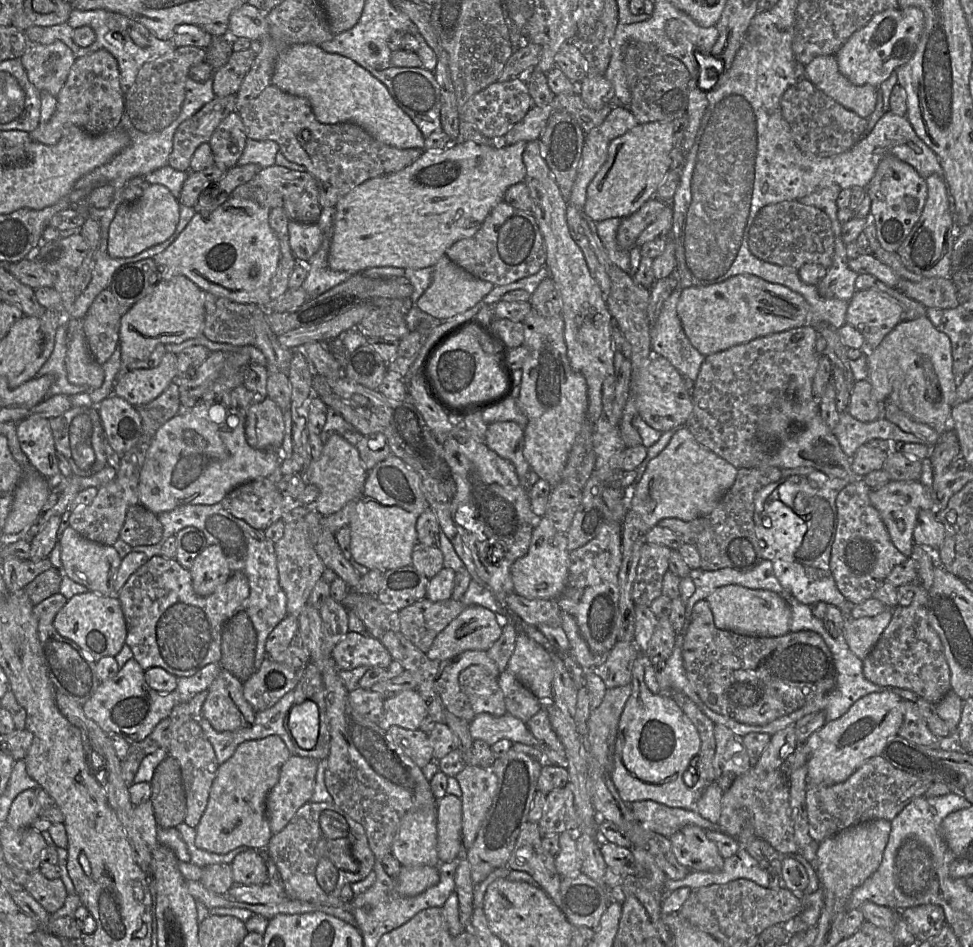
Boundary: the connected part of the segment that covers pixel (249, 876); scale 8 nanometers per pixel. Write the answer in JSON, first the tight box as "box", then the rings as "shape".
{"box":[231,849,268,885],"shape":[[[247,849],[231,863],[234,885],[261,885],[268,880],[266,862],[260,851]]]}

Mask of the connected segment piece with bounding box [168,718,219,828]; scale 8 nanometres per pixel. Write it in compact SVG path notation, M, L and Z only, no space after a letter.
M198 718L185 722L175 733L168 748L168 755L175 758L181 769L186 797L186 815L183 823L196 828L207 806L210 789L219 764L212 744L205 736Z

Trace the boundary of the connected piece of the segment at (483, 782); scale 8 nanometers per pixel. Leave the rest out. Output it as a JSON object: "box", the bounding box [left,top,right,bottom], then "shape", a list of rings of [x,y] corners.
{"box":[455,764,498,850],"shape":[[[471,764],[455,778],[462,790],[462,844],[468,850],[493,803],[498,779],[491,768]]]}

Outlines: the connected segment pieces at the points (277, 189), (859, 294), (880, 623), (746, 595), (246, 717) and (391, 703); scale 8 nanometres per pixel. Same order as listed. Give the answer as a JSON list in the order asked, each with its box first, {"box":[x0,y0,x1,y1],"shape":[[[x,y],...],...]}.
[{"box":[248,165,322,224],"shape":[[[274,165],[261,169],[248,184],[266,192],[278,193],[290,221],[303,224],[318,222],[322,211],[319,188],[309,172],[297,172]]]},{"box":[846,289,903,350],"shape":[[[874,289],[856,290],[849,301],[846,323],[864,337],[867,349],[873,350],[903,321],[899,302]]]},{"box":[844,607,893,660],"shape":[[[887,607],[873,617],[846,619],[844,637],[849,649],[863,660],[873,649],[892,618],[893,609]]]},{"box":[706,584,790,637],"shape":[[[730,584],[716,588],[706,601],[712,612],[715,626],[721,630],[759,637],[778,637],[789,632],[790,606],[775,592]]]},{"box":[201,669,256,732],"shape":[[[221,669],[209,686],[201,715],[219,732],[250,727],[256,712],[243,696],[243,682]]]},{"box":[378,690,427,731],"shape":[[[405,690],[384,700],[383,713],[378,726],[384,731],[393,725],[416,730],[427,715],[426,704],[419,692]]]}]

